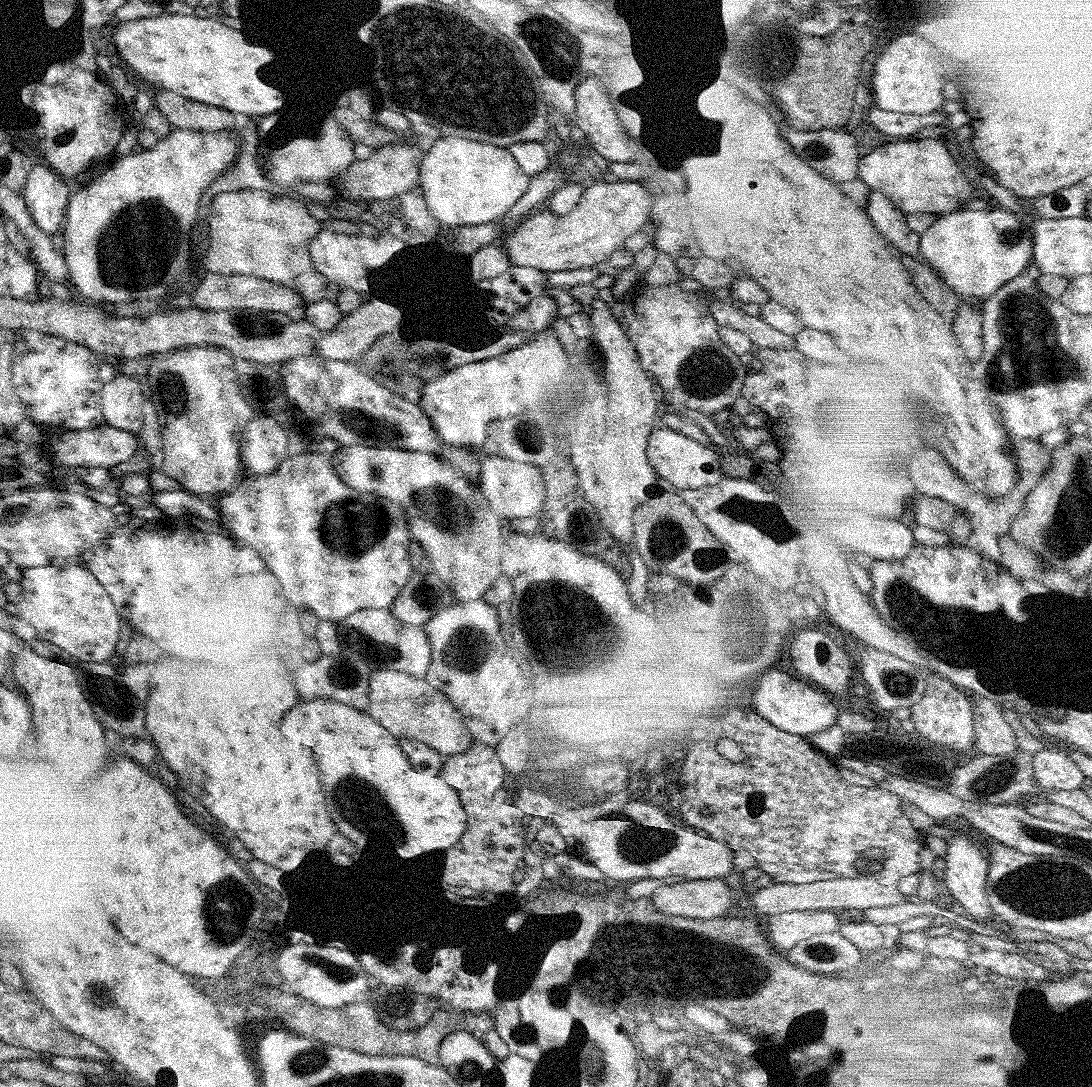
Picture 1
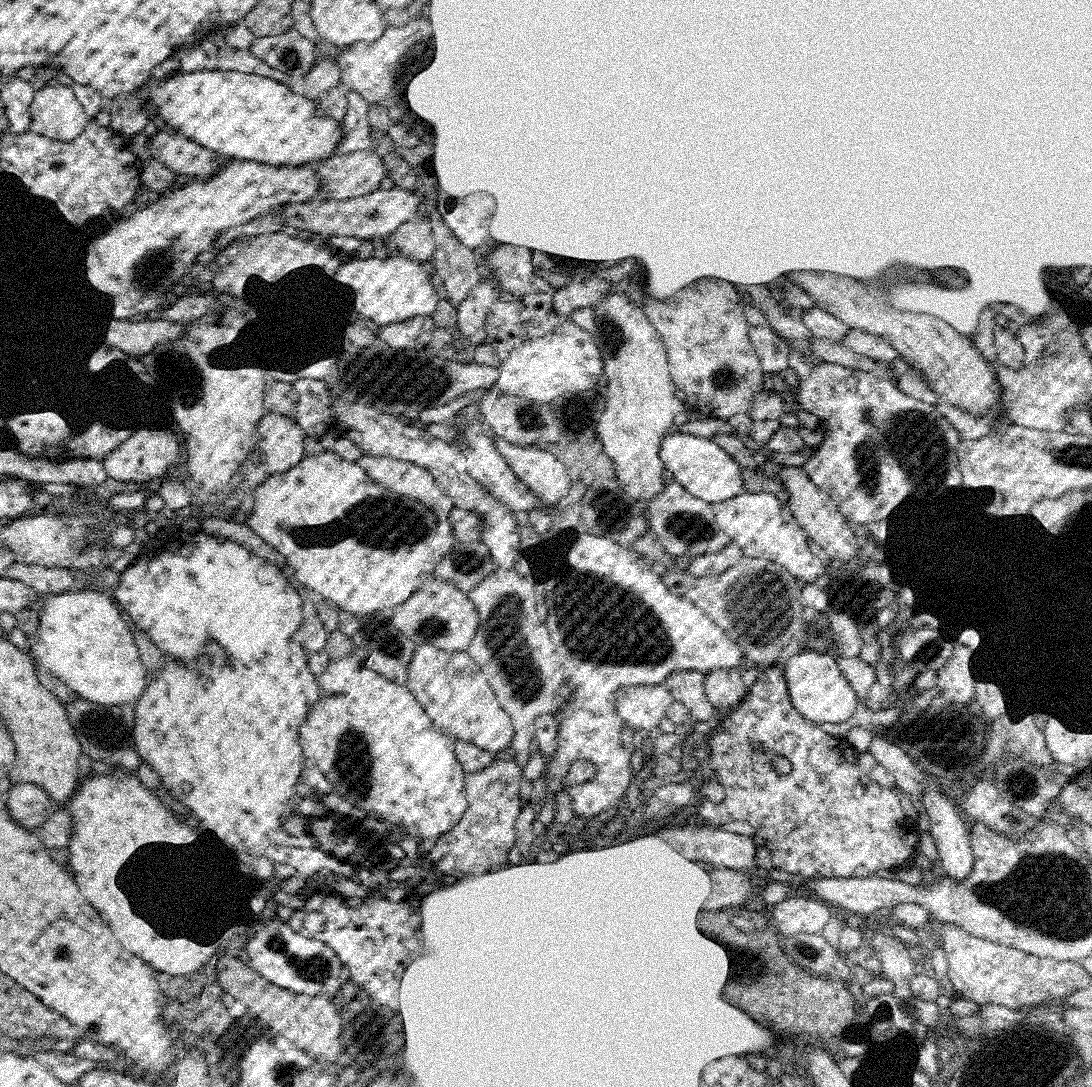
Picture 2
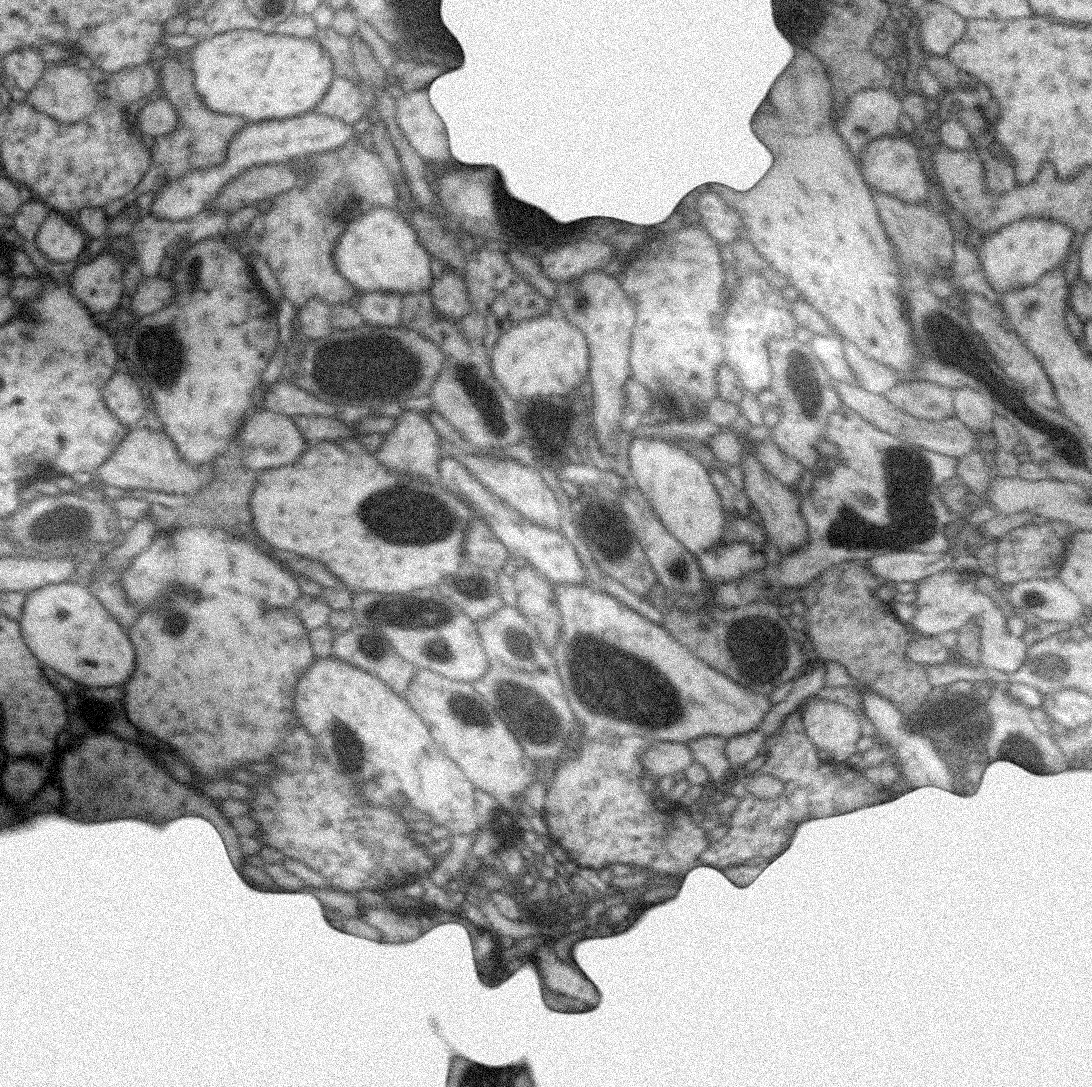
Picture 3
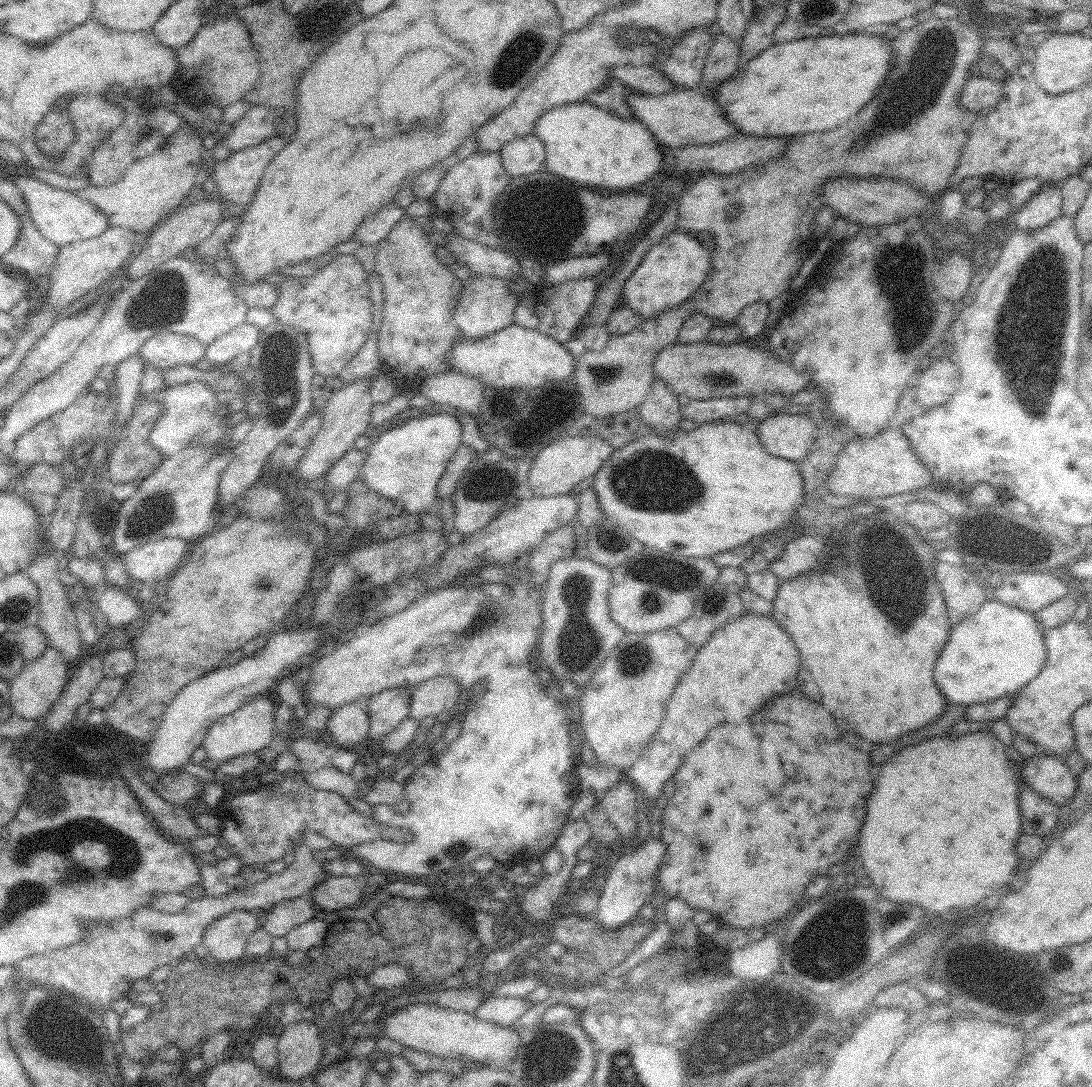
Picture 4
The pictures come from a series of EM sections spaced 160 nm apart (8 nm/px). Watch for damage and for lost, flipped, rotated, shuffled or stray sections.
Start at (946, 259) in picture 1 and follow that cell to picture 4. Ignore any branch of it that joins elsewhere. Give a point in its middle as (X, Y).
(62, 218)

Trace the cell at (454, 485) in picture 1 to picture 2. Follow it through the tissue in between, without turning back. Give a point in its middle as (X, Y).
(500, 532)

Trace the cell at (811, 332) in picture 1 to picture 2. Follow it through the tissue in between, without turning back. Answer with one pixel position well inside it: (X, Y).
(859, 341)

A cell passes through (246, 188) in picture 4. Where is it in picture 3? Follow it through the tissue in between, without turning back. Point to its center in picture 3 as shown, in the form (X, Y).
(894, 165)

